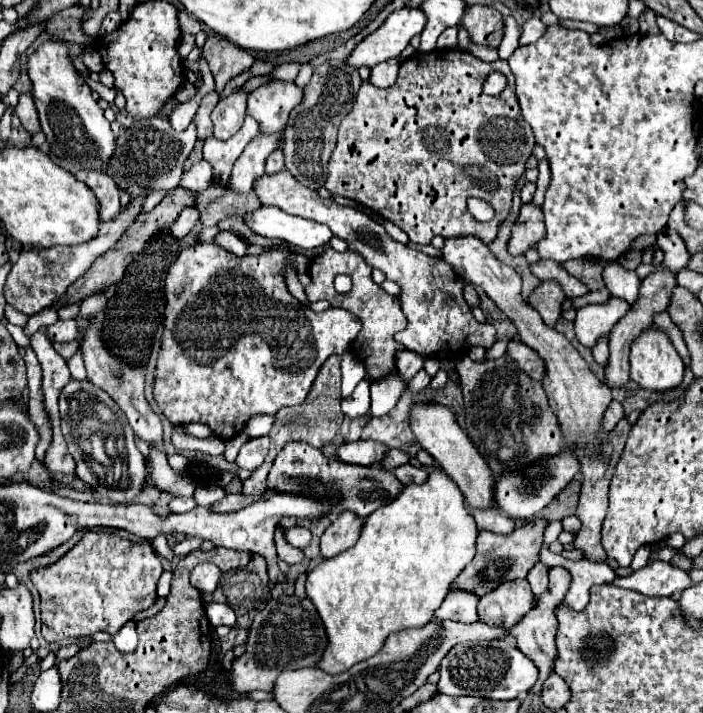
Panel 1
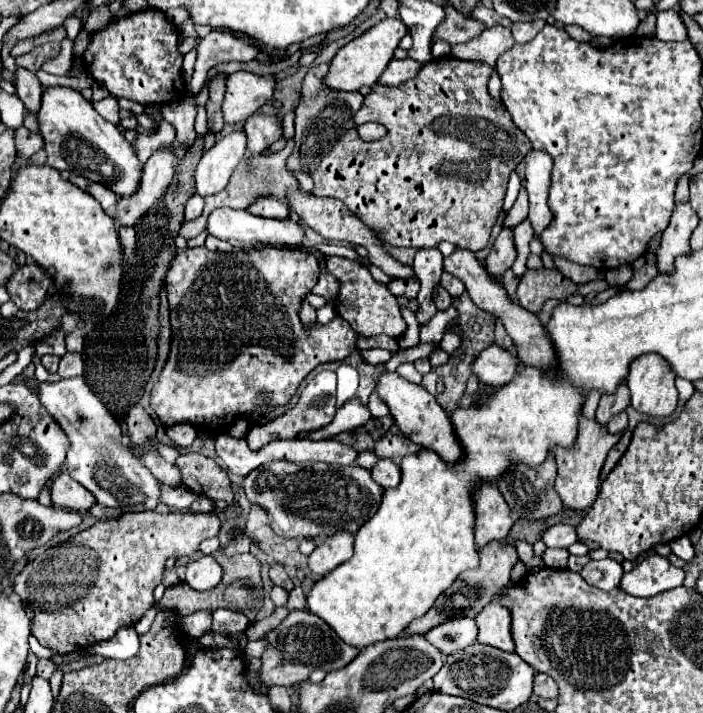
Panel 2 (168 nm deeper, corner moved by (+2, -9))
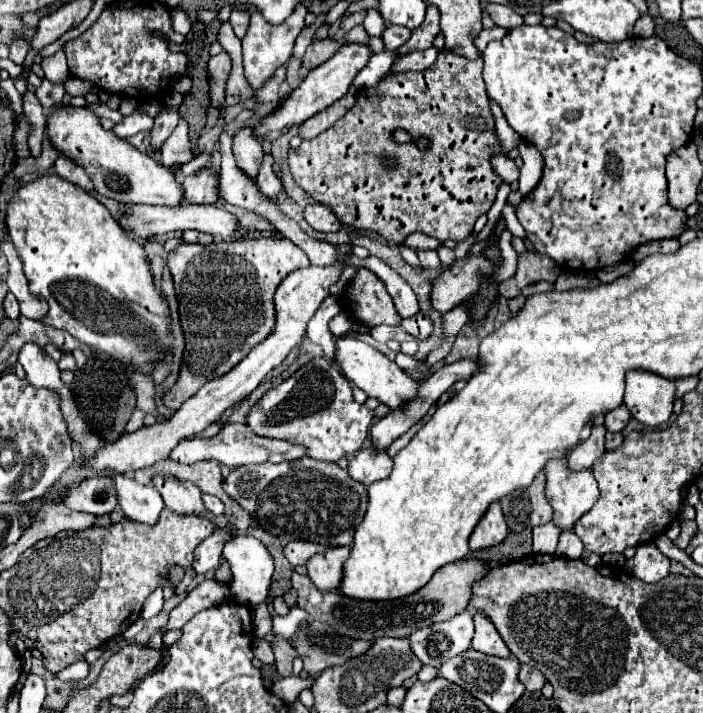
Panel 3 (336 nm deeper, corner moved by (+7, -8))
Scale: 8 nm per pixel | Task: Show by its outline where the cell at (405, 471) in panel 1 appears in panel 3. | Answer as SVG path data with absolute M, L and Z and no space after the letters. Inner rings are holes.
M365 447L351 457L347 471L351 479L365 483L365 487L369 487L375 481L385 479L391 473L391 467L393 467L393 461L389 459L387 453L375 453L373 449Z

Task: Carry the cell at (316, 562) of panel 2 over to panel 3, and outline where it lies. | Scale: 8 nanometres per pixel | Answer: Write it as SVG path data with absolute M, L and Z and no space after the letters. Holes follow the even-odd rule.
M329 547L325 553L313 555L307 563L311 581L319 591L335 591L341 587L343 563L347 561L349 547Z

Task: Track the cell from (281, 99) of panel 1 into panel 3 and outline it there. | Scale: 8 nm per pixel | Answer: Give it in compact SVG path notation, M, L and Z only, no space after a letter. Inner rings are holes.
M243 127L233 137L233 155L239 171L255 181L259 175L259 167L263 163L263 149L261 149L261 141L253 137L251 127Z

